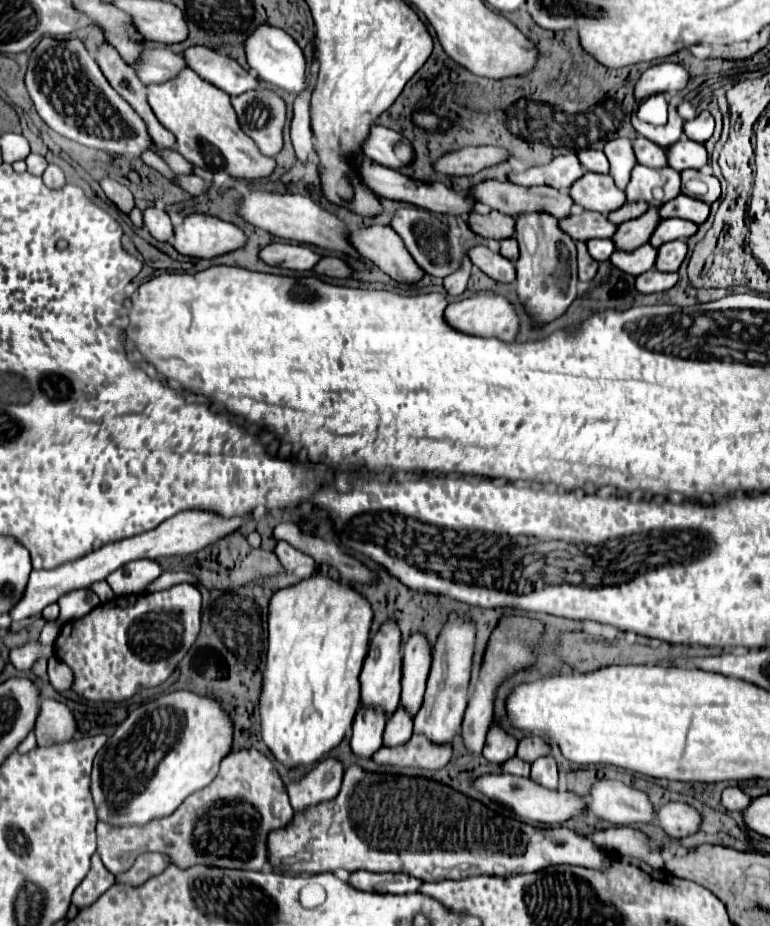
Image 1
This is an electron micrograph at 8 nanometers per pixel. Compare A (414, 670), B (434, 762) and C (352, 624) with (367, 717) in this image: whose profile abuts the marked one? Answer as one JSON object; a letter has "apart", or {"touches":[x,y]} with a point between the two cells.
{"A":"apart","B":{"touches":[376,750]},"C":{"touches":[353,719]}}

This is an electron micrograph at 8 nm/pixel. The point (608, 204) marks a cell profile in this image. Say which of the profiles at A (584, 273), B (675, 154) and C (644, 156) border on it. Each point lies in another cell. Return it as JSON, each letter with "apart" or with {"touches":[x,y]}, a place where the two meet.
{"A":"apart","B":"apart","C":"apart"}

